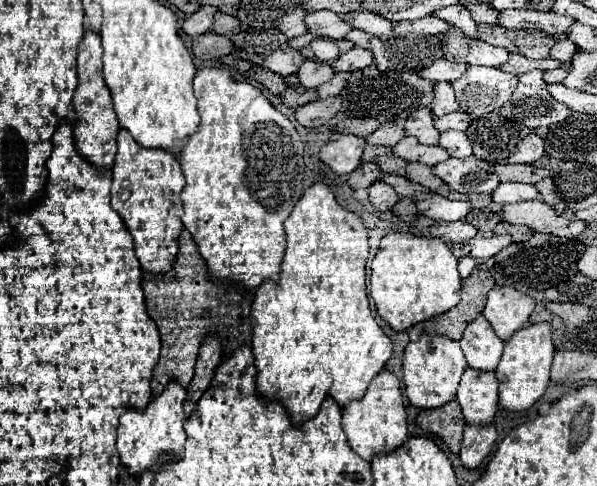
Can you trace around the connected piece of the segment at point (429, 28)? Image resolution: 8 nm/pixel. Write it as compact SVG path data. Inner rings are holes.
M428 16L414 22L396 22L394 24L394 36L406 36L406 34L442 34L448 32L450 24L446 20L440 20L436 16Z

